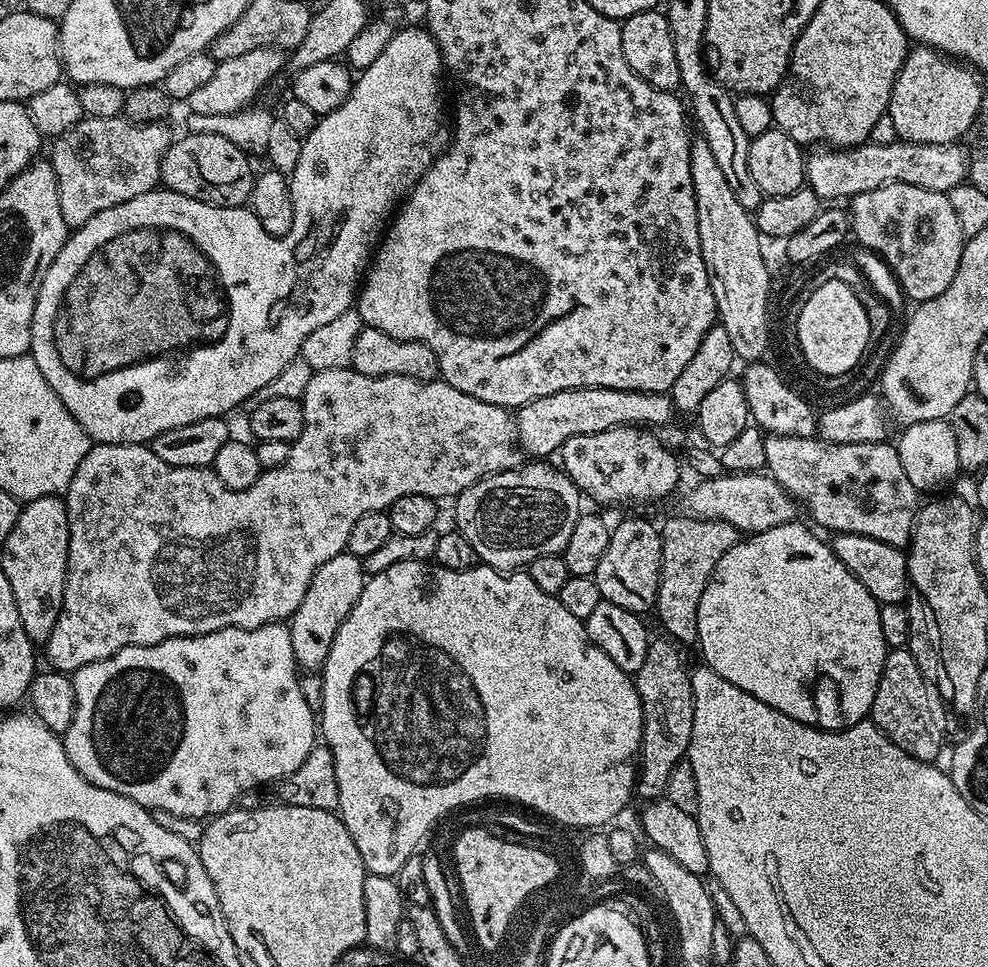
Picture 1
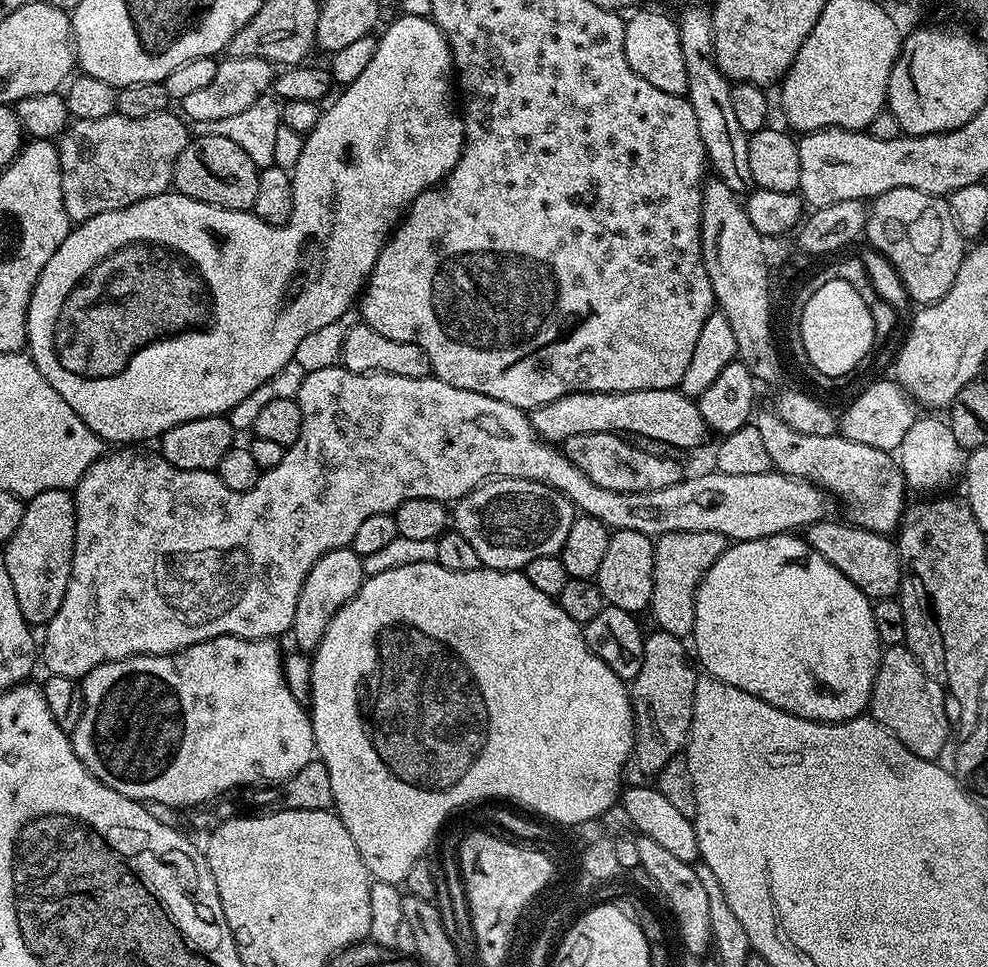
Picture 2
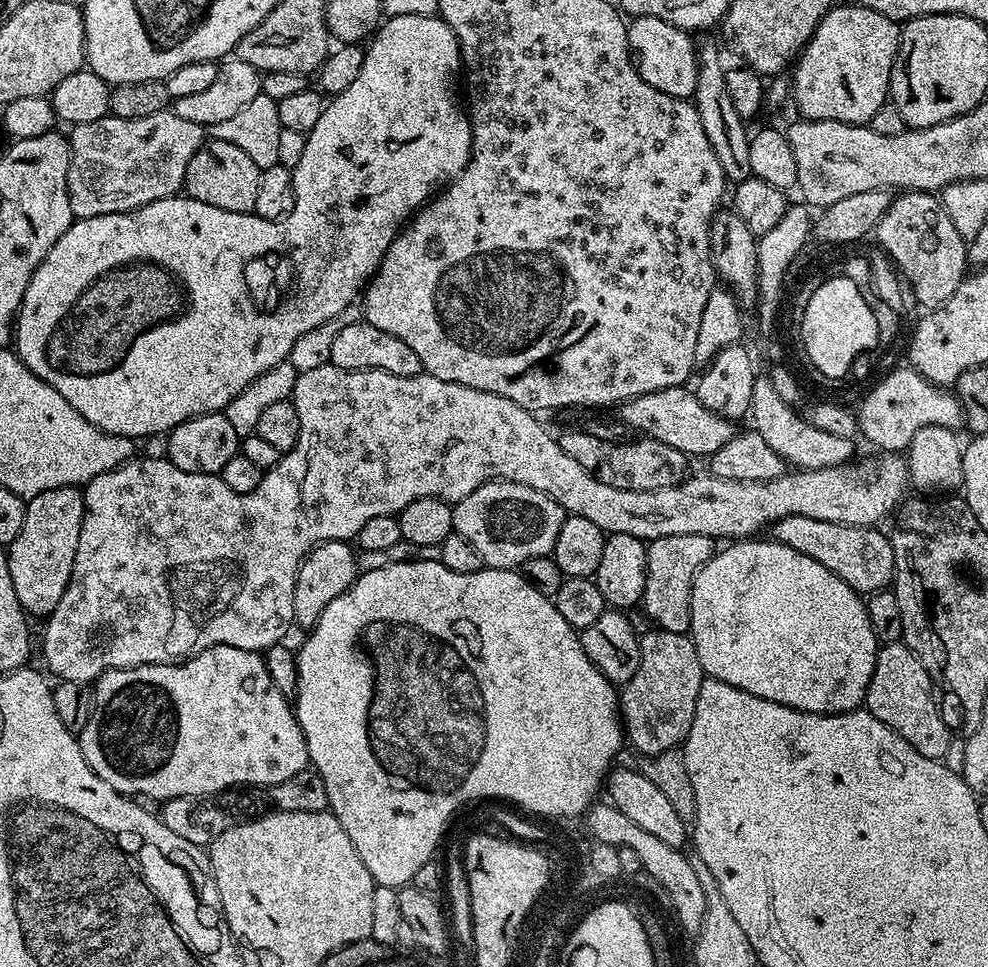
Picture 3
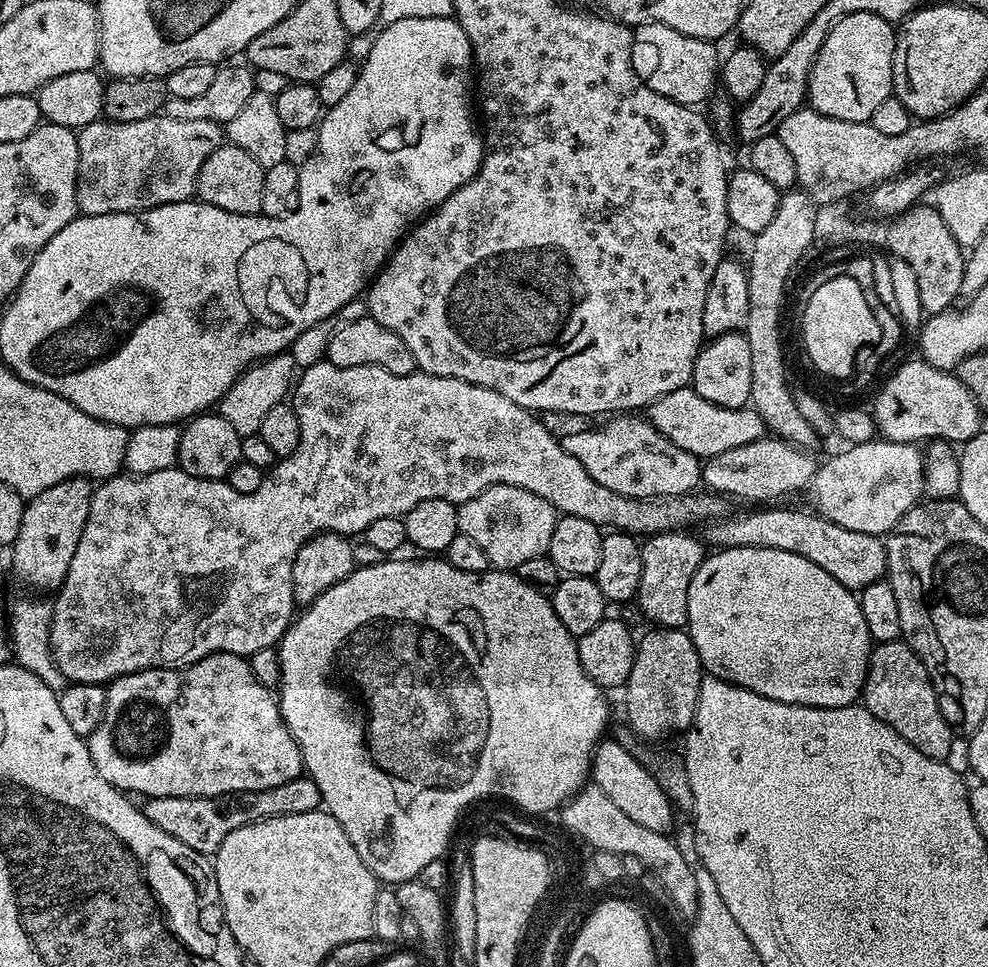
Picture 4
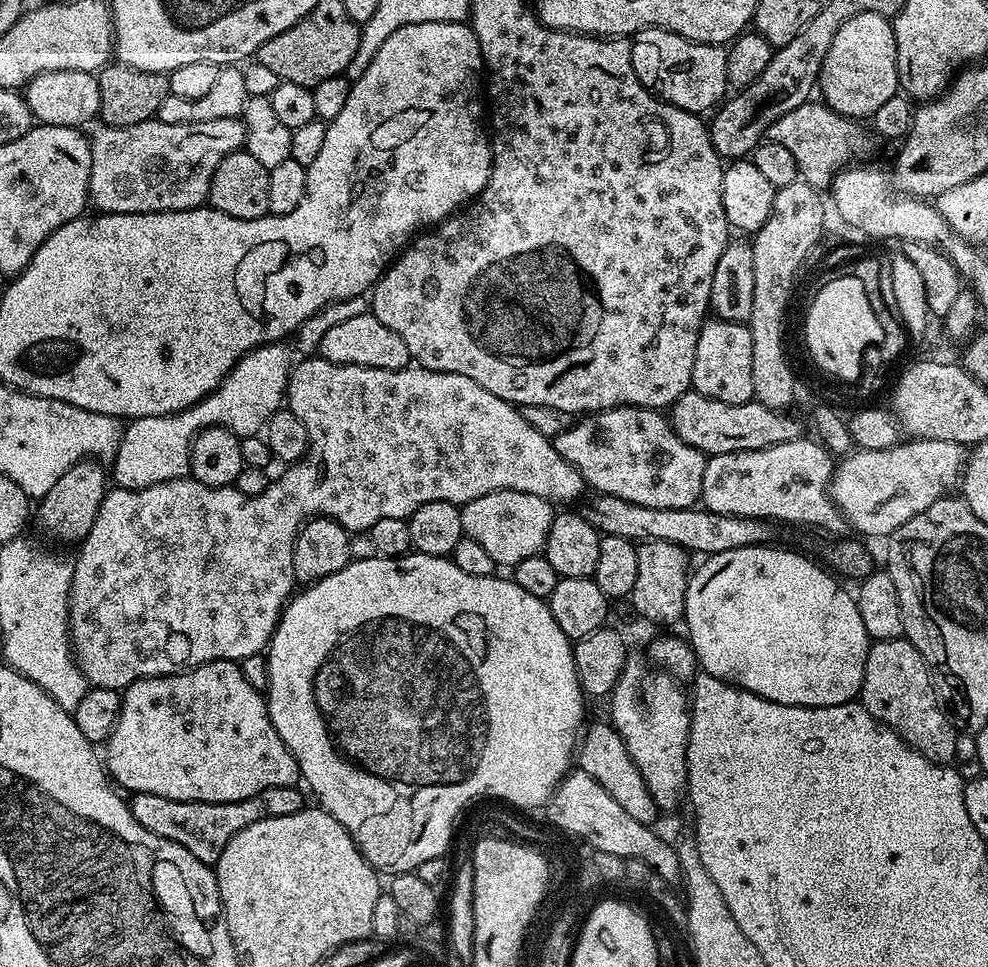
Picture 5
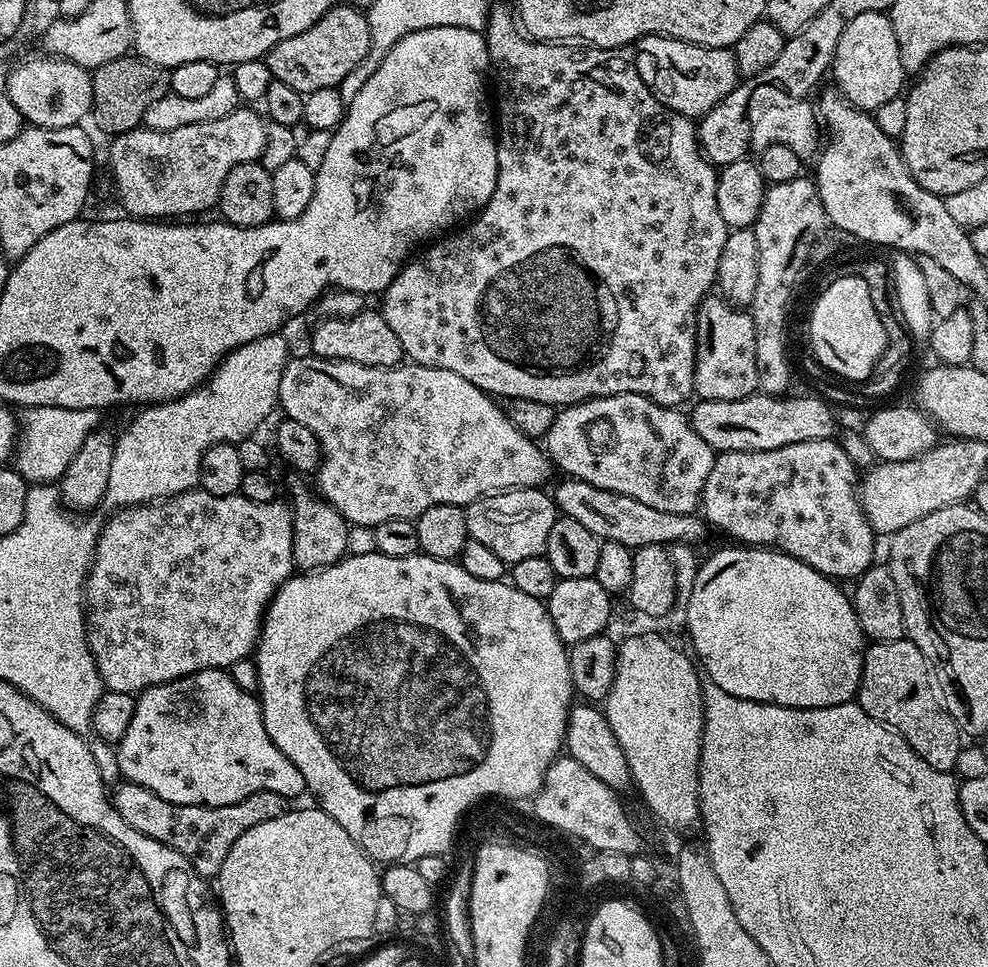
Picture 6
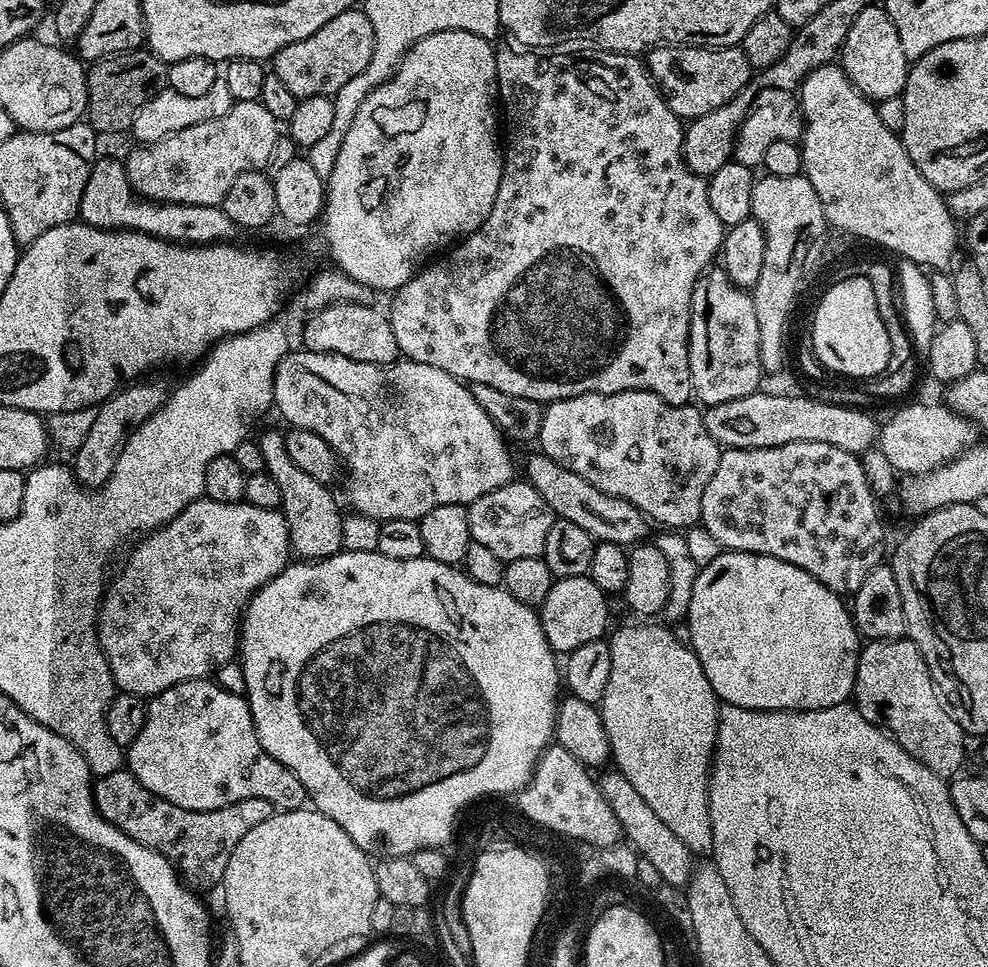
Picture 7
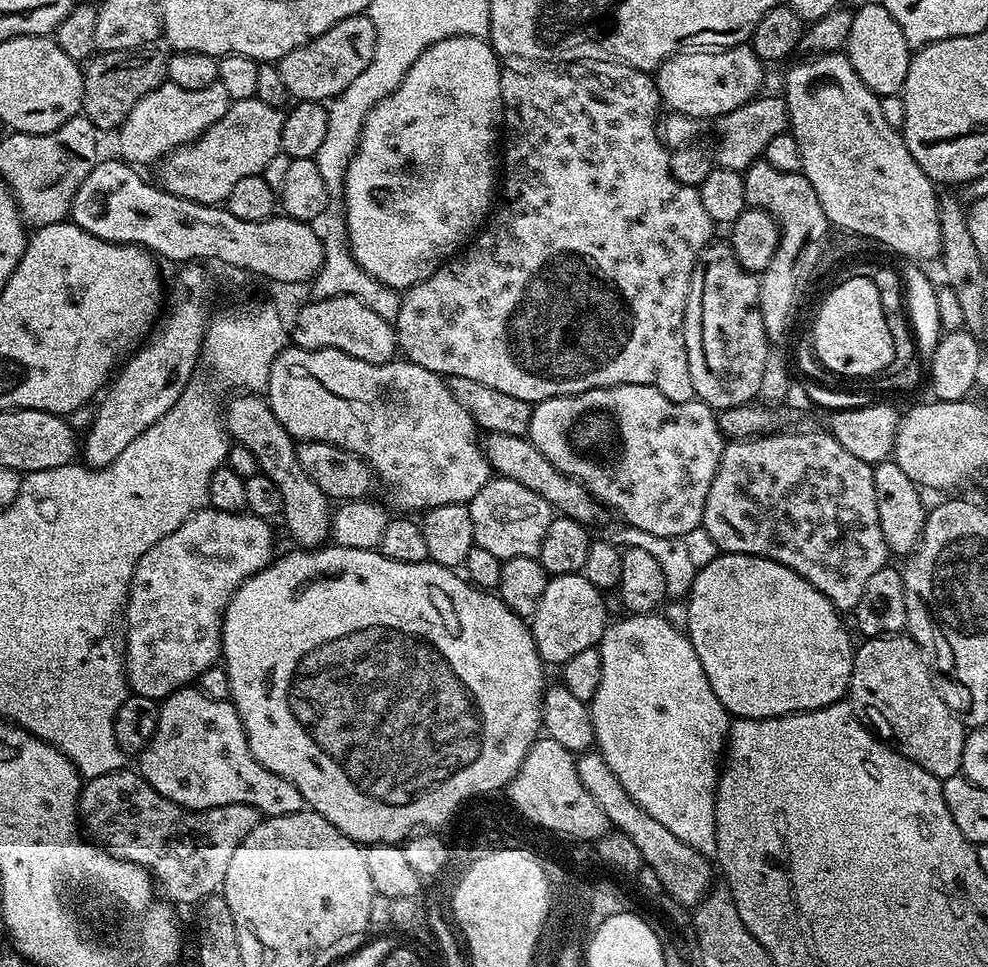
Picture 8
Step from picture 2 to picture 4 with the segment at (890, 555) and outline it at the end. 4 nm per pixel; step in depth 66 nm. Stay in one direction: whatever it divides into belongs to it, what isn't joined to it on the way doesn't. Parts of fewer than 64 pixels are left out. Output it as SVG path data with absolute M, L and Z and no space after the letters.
M760 506L757 512L742 512L738 516L725 515L709 520L703 525L702 539L713 549L722 548L769 548L786 550L822 566L830 578L838 578L842 586L859 590L870 582L885 579L888 570L888 549L885 541L874 534L862 534L858 530L846 530L821 516L815 510L803 512L800 508L784 506Z

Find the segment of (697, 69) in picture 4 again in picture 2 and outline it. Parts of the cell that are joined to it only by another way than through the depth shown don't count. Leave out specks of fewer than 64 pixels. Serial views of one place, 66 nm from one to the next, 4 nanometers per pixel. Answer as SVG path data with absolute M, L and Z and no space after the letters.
M633 11L627 17L624 26L626 62L630 62L630 70L646 78L650 86L658 86L658 90L666 90L666 94L684 96L688 91L688 75L686 61L682 58L682 42L678 38L676 29L677 21L673 17L671 20L664 12L640 11Z

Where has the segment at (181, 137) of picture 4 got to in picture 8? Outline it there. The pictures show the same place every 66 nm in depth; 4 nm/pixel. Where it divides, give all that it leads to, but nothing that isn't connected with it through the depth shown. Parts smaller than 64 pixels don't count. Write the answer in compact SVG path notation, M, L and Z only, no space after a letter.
M255 98L234 100L226 110L226 114L222 114L222 118L218 118L218 122L210 126L210 130L206 130L198 139L175 148L173 152L169 152L163 160L159 161L154 168L157 176L155 179L165 192L174 194L178 198L186 198L199 204L223 205L227 201L230 190L234 190L235 184L241 178L261 175L270 160L280 153L284 118L285 113L281 109L266 106L266 102L261 100Z

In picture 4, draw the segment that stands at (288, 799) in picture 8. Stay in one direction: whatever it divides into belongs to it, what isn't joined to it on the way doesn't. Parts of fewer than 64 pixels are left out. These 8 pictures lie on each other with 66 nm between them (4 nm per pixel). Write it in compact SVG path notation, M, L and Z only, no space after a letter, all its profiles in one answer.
M215 652L202 658L196 664L188 664L184 668L151 668L134 674L119 676L106 688L106 706L102 714L102 722L86 737L90 758L94 766L98 766L98 774L106 778L114 787L125 794L141 792L141 797L150 796L214 796L228 798L233 794L257 792L270 786L282 786L282 782L290 782L290 778L298 778L304 772L304 759L300 753L298 742L290 734L286 722L280 717L280 701L273 689L262 686L258 678L254 678L254 670L242 656L229 652Z

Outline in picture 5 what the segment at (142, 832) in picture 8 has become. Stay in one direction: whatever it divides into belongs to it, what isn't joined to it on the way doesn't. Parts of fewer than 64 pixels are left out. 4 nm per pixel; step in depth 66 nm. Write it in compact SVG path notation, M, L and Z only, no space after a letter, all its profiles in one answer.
M270 786L266 790L258 790L250 798L242 798L238 802L225 804L207 804L197 800L171 800L158 794L138 792L131 797L130 807L134 818L146 830L158 834L162 838L172 840L178 846L190 850L194 858L204 864L214 866L230 838L246 826L254 822L262 822L266 818L286 818L286 814L298 814L304 811L306 801L296 786Z

